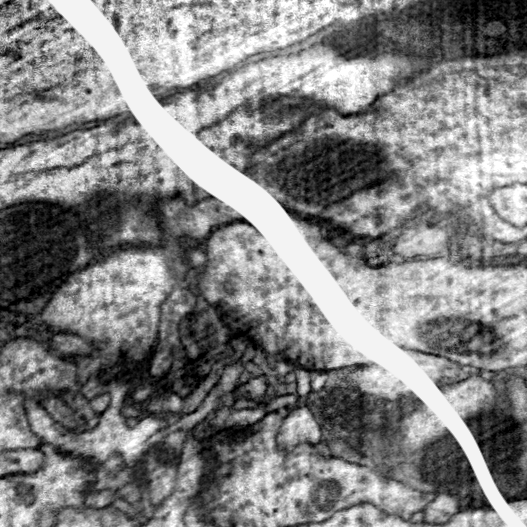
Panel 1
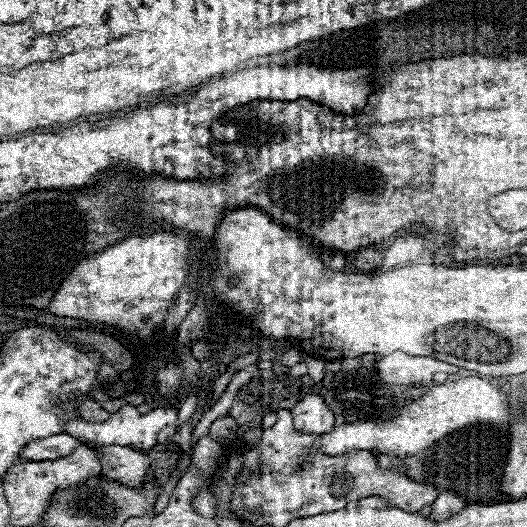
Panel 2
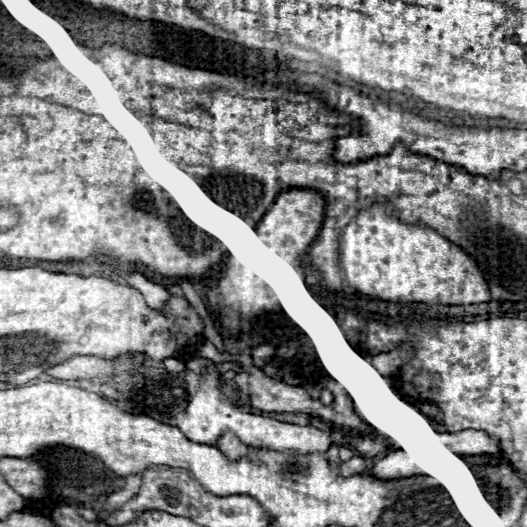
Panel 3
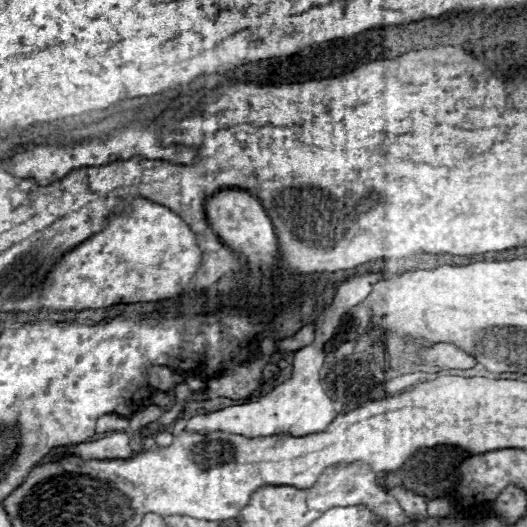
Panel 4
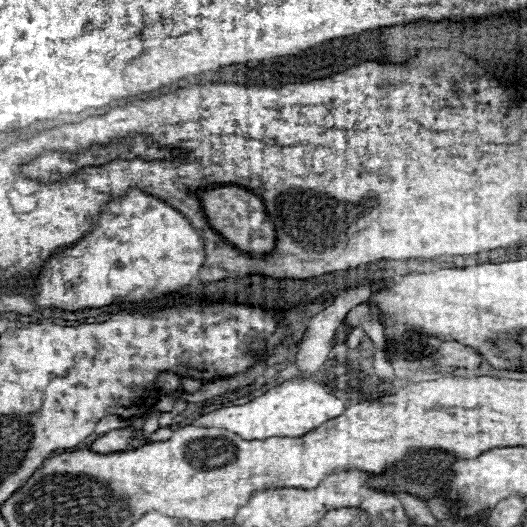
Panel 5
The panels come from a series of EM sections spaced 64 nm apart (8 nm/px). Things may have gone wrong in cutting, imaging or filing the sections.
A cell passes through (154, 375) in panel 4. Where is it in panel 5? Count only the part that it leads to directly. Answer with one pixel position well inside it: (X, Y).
(168, 383)

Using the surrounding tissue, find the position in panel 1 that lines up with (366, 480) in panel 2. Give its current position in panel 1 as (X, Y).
(354, 490)

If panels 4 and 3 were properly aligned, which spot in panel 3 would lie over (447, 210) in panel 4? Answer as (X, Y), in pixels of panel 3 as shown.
(71, 216)

